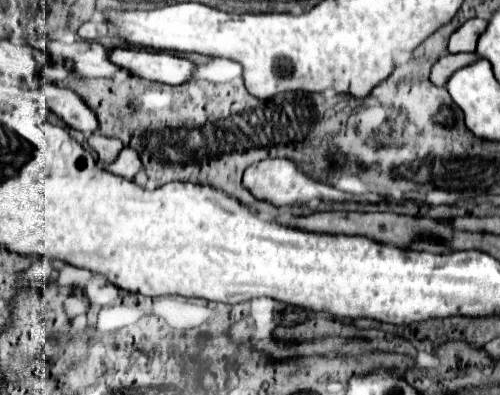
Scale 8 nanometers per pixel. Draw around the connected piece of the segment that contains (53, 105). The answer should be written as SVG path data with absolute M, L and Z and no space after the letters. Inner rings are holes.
M48 82L42 86L42 90L46 96L48 108L56 116L60 116L66 122L66 126L70 126L74 130L88 130L88 132L98 130L98 120L96 120L94 112L80 100L80 96L76 92L48 84Z

